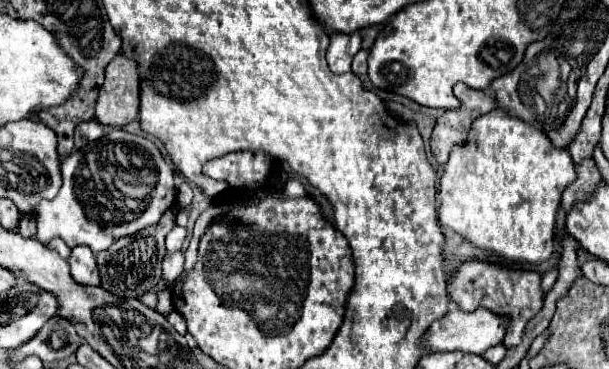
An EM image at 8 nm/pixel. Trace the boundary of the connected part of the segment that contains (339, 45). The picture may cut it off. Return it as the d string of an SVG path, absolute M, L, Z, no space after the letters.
M329 33L329 49L327 49L327 63L329 69L337 75L351 71L351 59L361 49L361 35L355 33Z

